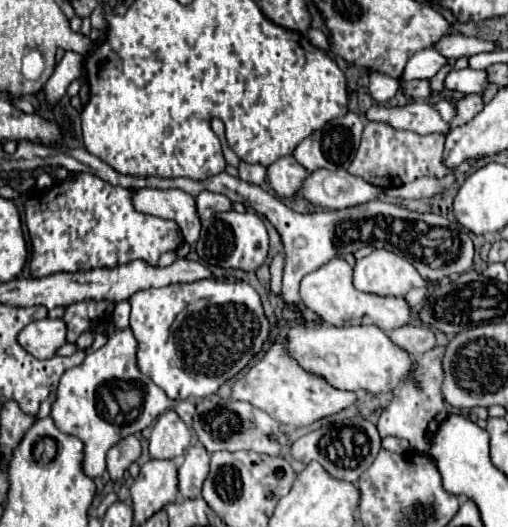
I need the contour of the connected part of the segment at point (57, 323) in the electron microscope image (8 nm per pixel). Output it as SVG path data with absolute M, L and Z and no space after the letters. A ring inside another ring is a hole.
M38 320L30 322L20 334L18 344L34 358L52 358L56 350L66 344L66 324L62 320Z

